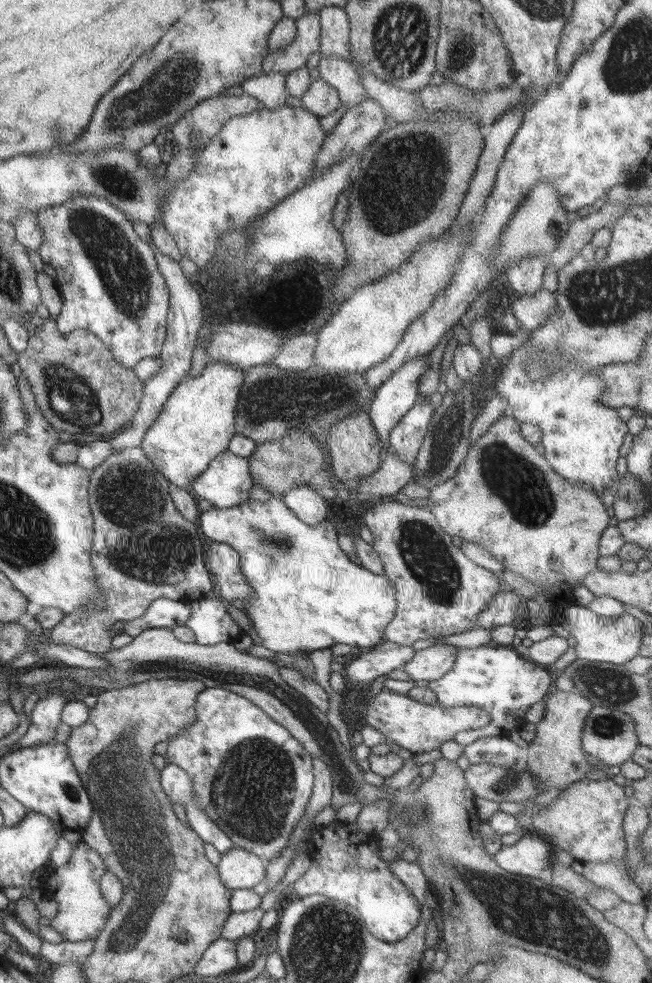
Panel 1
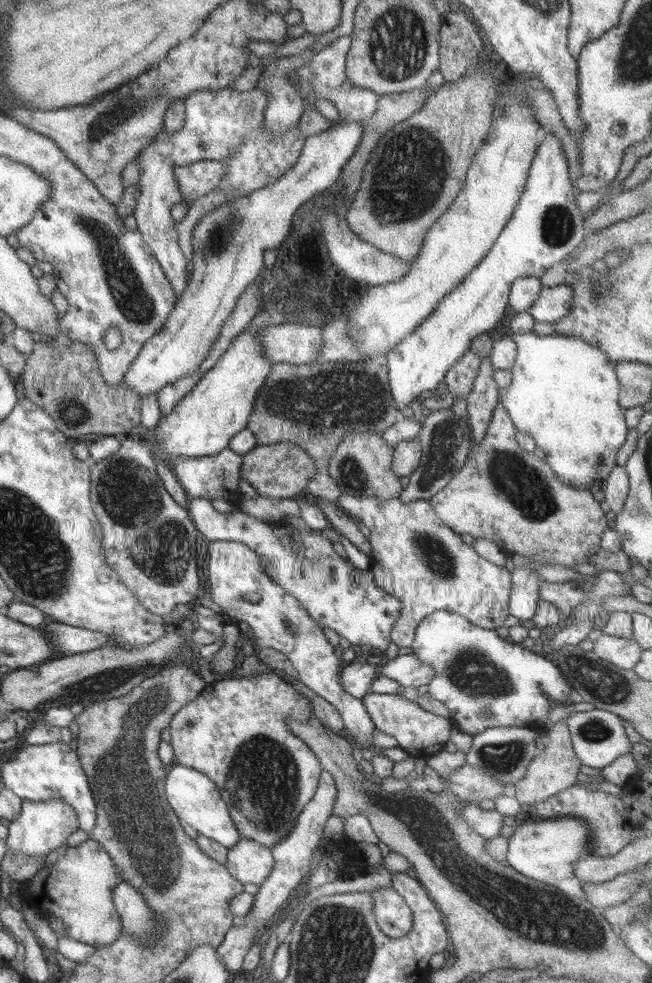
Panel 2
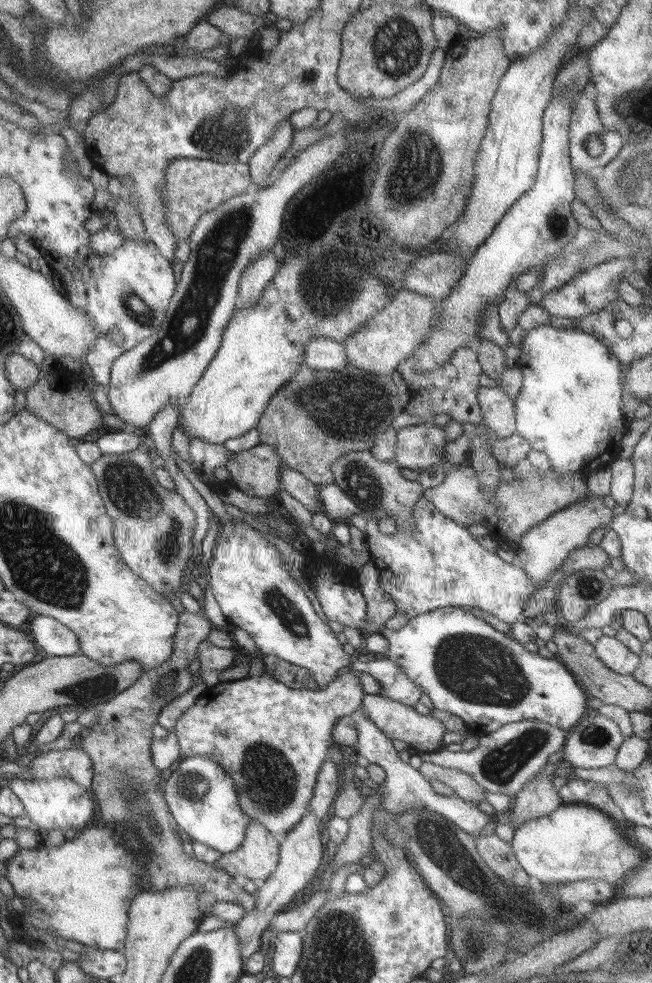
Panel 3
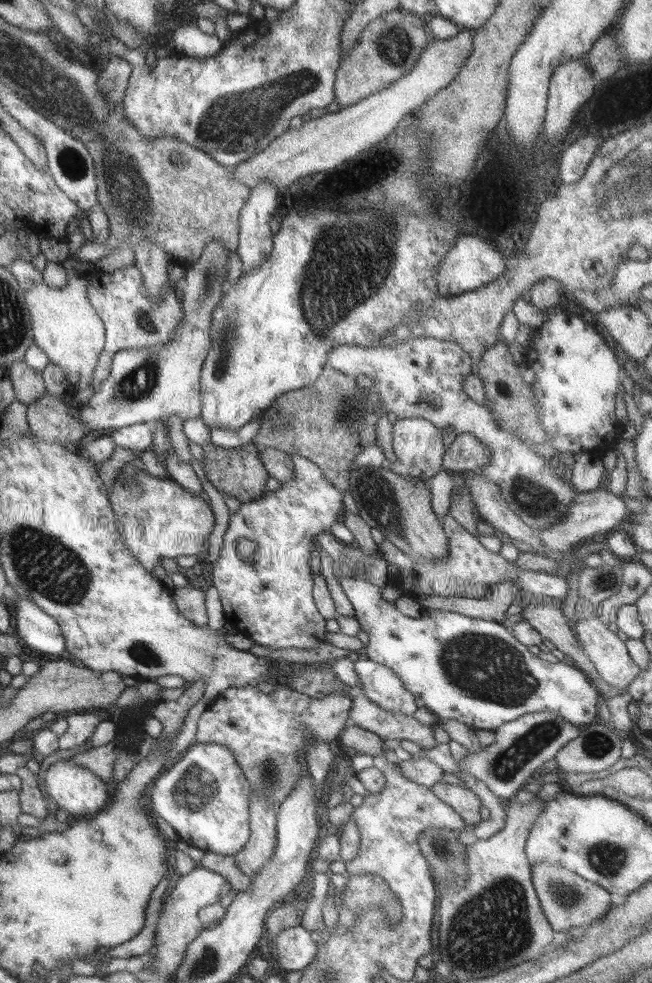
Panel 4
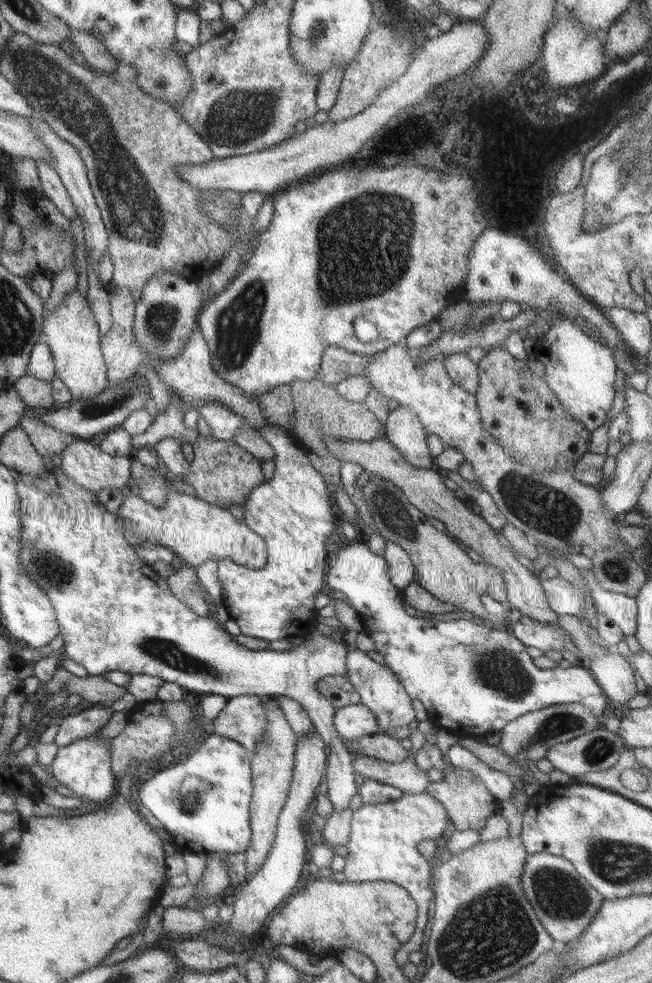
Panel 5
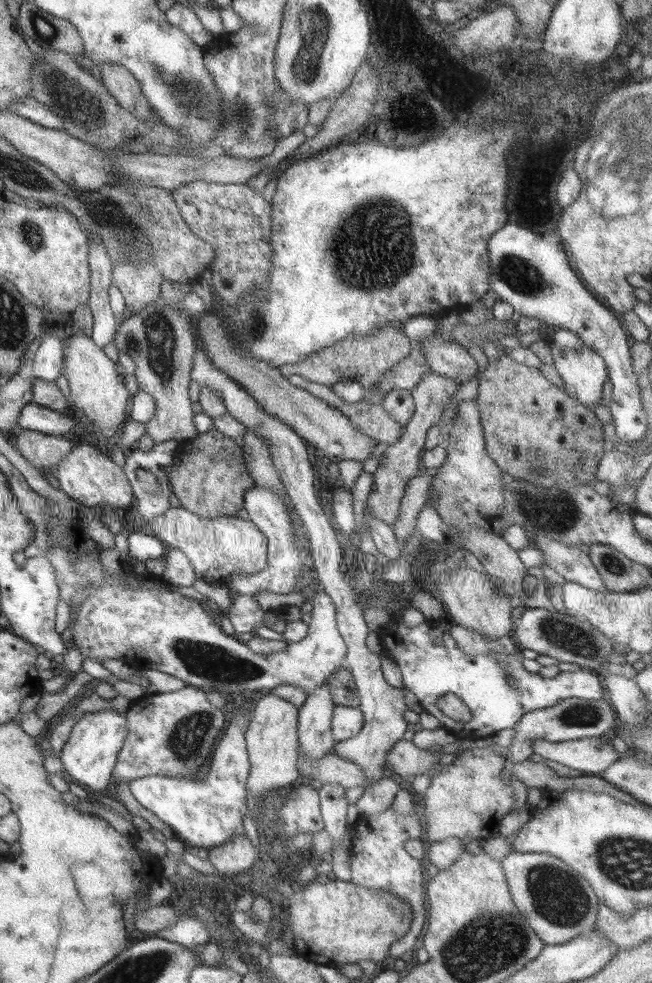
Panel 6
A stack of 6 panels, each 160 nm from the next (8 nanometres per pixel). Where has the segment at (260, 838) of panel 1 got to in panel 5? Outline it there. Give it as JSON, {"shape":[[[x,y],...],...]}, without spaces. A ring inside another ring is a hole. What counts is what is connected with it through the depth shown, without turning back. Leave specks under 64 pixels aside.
{"shape":[[[258,695],[235,696],[212,720],[206,720],[210,733],[221,734],[244,745],[251,754],[265,731],[265,699]]]}

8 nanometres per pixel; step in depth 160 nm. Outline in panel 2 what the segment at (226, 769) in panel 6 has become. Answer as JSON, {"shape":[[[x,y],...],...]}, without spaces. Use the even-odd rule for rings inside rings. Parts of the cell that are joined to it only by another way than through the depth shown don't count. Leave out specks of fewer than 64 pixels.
{"shape":[[[188,765],[170,766],[165,778],[165,794],[174,814],[184,826],[191,826],[199,835],[212,839],[229,850],[240,842],[241,836],[230,818],[228,805],[216,783],[203,772],[188,768]]]}

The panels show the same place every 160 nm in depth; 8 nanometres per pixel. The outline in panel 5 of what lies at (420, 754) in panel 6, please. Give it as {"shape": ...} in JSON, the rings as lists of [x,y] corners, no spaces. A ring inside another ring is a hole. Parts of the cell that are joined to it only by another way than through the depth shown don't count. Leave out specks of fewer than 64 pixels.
{"shape":[[[372,734],[359,738],[359,754],[374,757],[388,762],[402,762],[410,756],[410,751],[404,749],[400,740],[384,734]]]}

